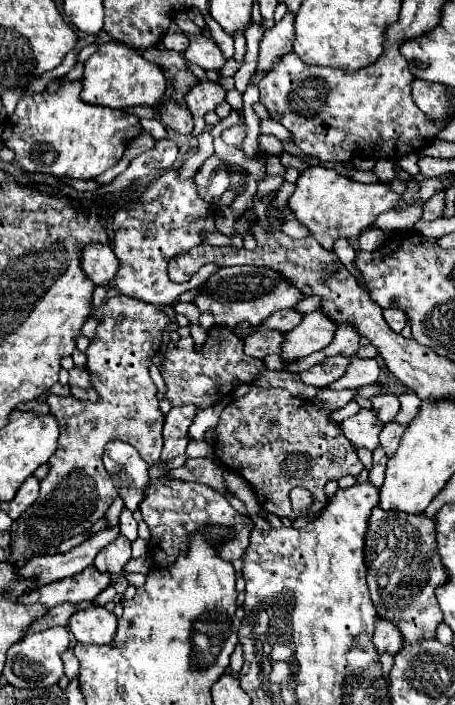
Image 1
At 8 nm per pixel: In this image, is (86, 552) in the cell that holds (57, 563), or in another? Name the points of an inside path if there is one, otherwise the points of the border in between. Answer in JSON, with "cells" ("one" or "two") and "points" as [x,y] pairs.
{"cells":"one","points":[[67,558]]}

